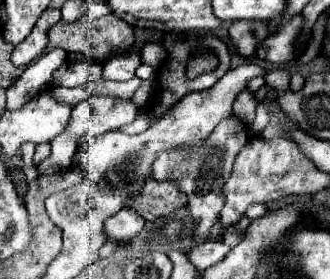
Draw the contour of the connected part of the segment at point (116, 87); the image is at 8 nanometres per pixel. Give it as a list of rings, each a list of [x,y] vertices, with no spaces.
[[[130,78],[124,82],[110,82],[102,80],[102,96],[118,96],[118,98],[132,98],[136,88],[142,84],[140,78]]]

